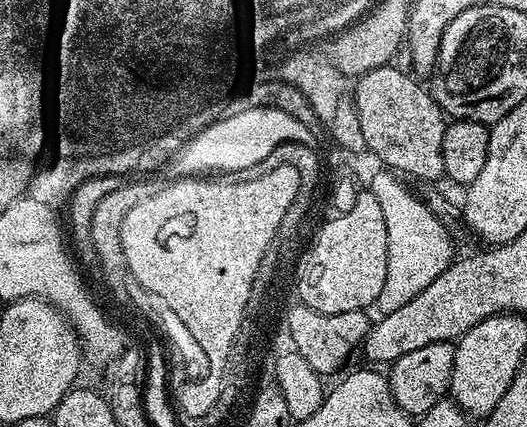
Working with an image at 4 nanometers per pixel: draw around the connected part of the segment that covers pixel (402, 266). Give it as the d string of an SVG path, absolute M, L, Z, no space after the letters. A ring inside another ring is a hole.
M410 191L404 193L376 193L378 207L382 207L382 215L386 219L386 243L388 258L386 259L386 283L380 292L378 309L381 314L398 311L405 303L410 303L418 291L426 291L446 267L454 260L452 244L454 238L446 228L434 217L415 195Z

